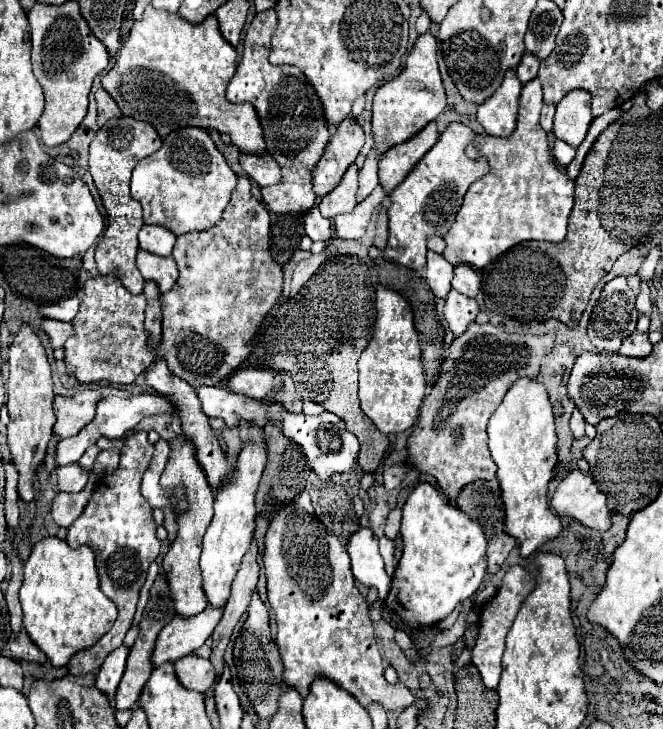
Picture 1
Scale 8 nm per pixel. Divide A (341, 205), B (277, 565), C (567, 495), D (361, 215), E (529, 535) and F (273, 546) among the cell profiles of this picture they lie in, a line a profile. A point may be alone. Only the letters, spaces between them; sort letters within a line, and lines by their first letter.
A
B F
C
D
E

